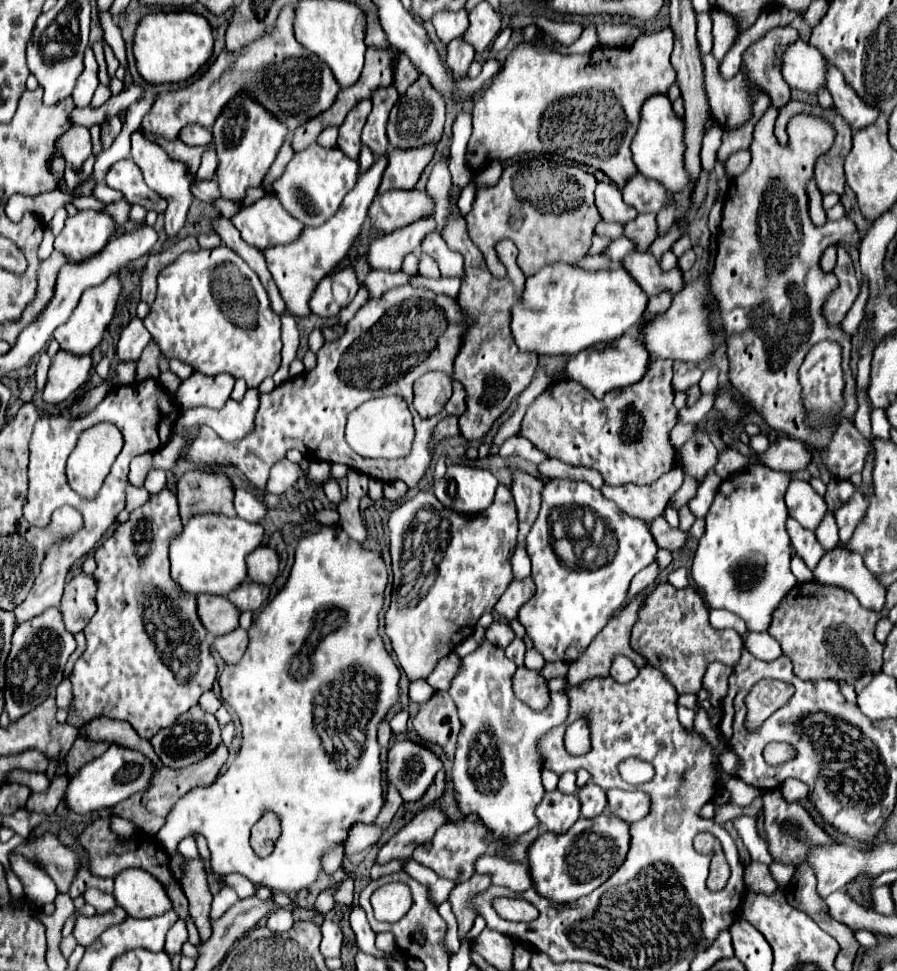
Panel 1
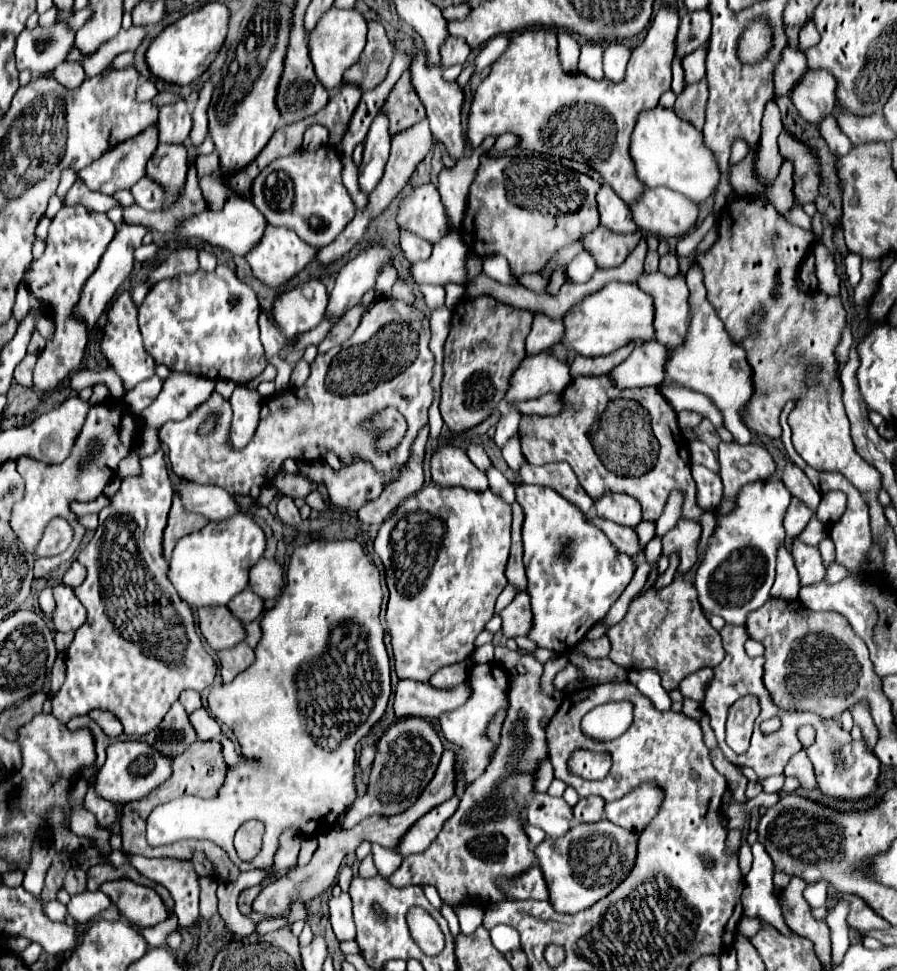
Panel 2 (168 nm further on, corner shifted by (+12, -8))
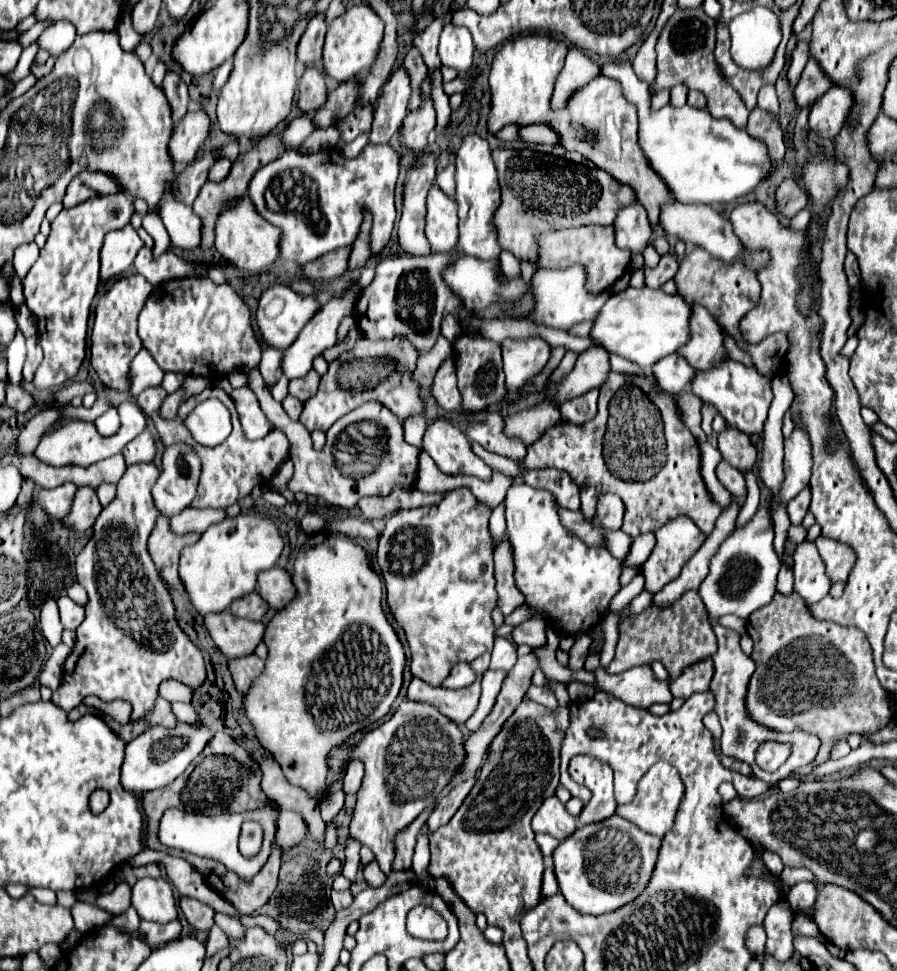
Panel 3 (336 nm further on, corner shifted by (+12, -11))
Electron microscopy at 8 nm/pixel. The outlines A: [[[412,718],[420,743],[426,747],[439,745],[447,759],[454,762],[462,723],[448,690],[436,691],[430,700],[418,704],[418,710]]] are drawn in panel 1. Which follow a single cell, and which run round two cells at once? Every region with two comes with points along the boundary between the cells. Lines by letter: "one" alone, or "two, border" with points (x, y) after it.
A: one

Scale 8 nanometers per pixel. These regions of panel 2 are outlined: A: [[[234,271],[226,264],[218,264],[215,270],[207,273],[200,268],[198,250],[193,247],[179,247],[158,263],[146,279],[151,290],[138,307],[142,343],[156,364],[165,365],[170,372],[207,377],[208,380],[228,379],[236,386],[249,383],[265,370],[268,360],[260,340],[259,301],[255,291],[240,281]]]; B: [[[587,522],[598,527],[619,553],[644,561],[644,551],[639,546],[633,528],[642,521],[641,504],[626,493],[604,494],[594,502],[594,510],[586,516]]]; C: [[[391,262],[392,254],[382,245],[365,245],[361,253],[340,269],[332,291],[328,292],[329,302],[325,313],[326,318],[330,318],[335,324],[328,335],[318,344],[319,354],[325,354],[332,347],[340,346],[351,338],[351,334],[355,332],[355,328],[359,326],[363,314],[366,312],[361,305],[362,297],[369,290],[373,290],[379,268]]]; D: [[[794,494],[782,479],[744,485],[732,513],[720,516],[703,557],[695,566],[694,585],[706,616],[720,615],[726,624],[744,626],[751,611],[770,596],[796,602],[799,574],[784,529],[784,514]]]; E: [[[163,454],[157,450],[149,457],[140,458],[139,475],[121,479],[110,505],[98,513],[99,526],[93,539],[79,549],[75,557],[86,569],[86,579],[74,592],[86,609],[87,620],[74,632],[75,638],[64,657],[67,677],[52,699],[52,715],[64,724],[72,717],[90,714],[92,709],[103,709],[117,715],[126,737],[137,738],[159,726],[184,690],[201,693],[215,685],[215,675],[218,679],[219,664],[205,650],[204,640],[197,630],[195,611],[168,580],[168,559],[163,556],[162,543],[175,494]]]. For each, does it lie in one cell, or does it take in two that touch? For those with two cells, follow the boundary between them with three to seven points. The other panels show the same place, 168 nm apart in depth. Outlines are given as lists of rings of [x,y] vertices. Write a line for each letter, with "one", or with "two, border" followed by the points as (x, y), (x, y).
A: two, border (200, 268), (190, 273), (178, 274), (159, 280), (150, 286)
B: two, border (593, 513), (604, 519), (612, 520), (616, 524), (632, 528)
C: two, border (360, 304), (354, 305), (335, 323)
D: two, border (786, 543), (782, 543), (776, 551), (775, 576), (770, 588), (770, 595)
E: one

